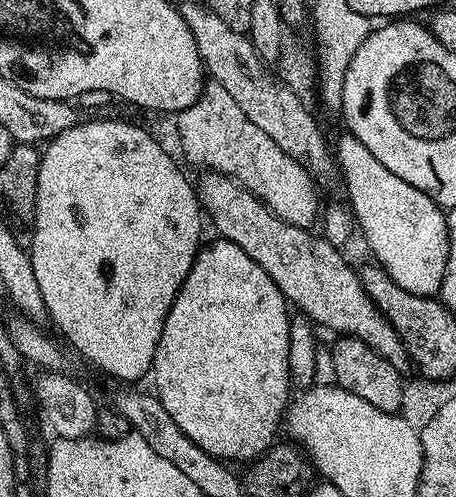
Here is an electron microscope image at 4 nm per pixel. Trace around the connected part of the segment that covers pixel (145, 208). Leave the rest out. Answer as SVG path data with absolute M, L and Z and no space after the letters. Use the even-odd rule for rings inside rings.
M88 120L85 124L84 121L77 122L70 130L62 130L62 134L47 141L38 170L36 226L30 236L34 275L37 276L38 286L42 289L48 320L60 327L59 335L65 341L68 339L94 367L101 368L106 375L113 376L116 380L140 380L151 373L154 354L158 350L158 342L162 338L162 330L172 309L172 303L176 300L178 290L202 247L200 216L202 220L202 209L193 181L191 184L184 177L183 170L172 161L171 154L146 129L139 128L128 120Z

